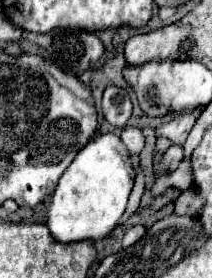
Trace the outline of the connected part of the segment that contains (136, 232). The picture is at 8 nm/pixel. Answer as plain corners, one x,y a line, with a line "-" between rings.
133,225
131,229
127,229
125,231
125,235
123,235
123,241
121,241
121,245
123,245
123,249
127,249
127,247
131,247
133,243
137,243
141,237
145,235
145,227
143,225

